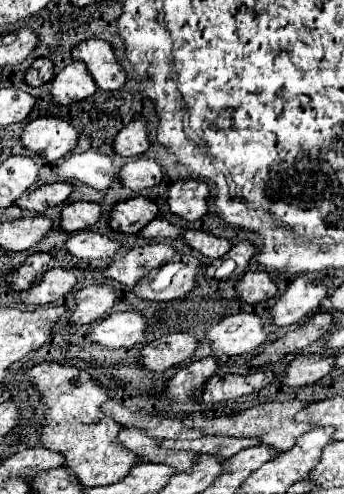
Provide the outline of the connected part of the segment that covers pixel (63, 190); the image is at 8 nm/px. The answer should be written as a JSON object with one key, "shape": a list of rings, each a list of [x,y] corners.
{"shape":[[[58,181],[58,183],[50,183],[50,185],[38,187],[34,193],[28,193],[28,195],[20,197],[16,203],[22,209],[44,213],[48,207],[54,207],[54,205],[64,203],[70,197],[72,191],[74,191],[74,185],[72,183]]]}

